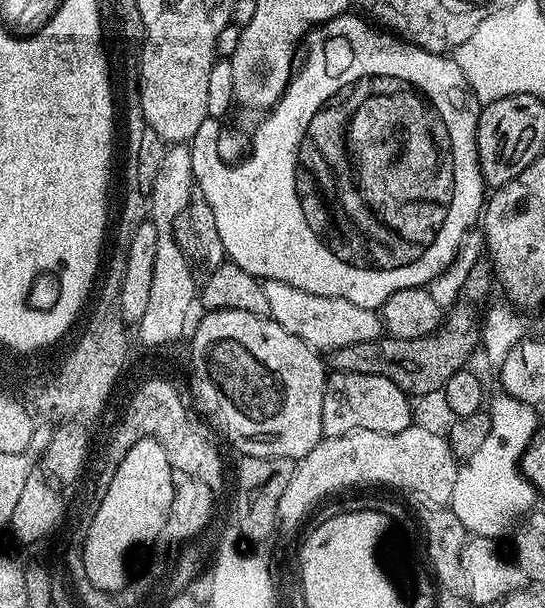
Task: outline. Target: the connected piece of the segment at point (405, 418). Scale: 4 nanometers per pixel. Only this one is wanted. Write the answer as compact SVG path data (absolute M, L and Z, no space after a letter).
M332 372L325 387L325 403L321 407L323 432L328 437L340 437L358 429L396 433L413 424L412 398L397 383L389 383L381 375L357 375Z

